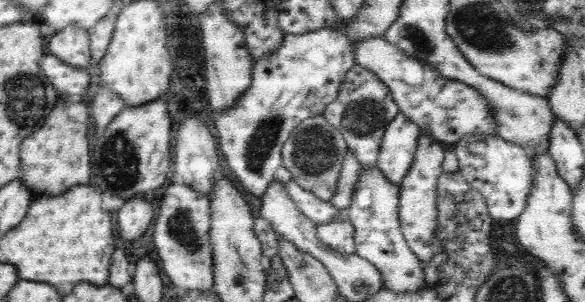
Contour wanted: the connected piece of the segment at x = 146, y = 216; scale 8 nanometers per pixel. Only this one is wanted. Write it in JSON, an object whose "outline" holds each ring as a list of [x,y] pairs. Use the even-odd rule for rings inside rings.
{"outline":[[[138,194],[125,200],[117,213],[117,227],[125,241],[135,241],[145,235],[153,219],[153,205],[151,197]]]}

